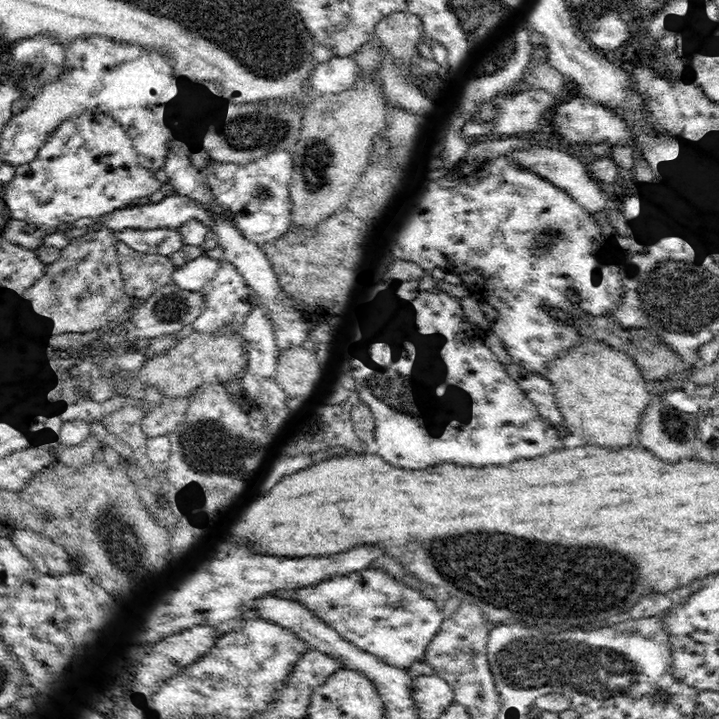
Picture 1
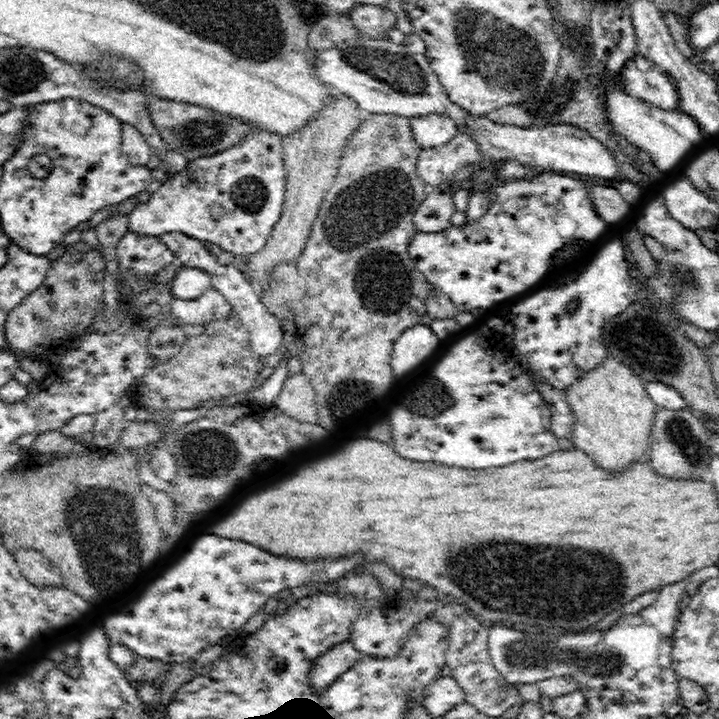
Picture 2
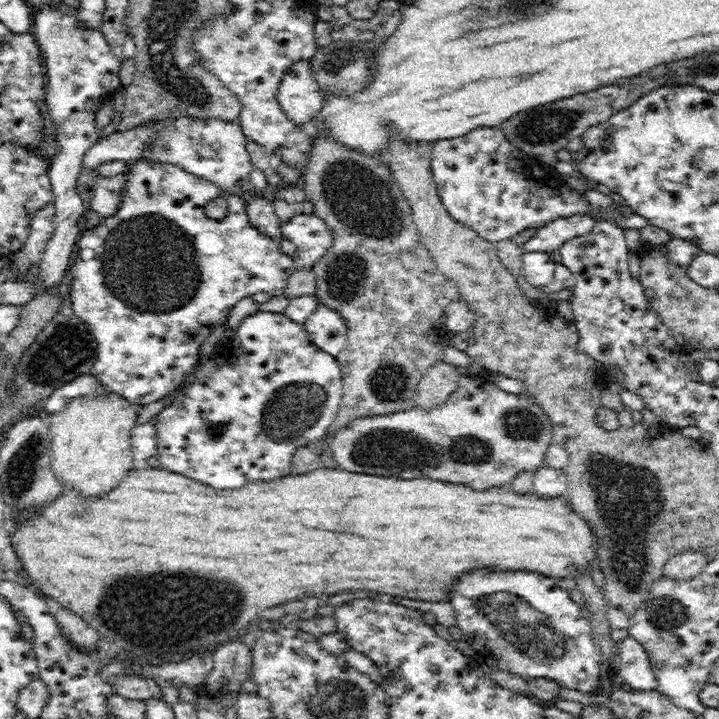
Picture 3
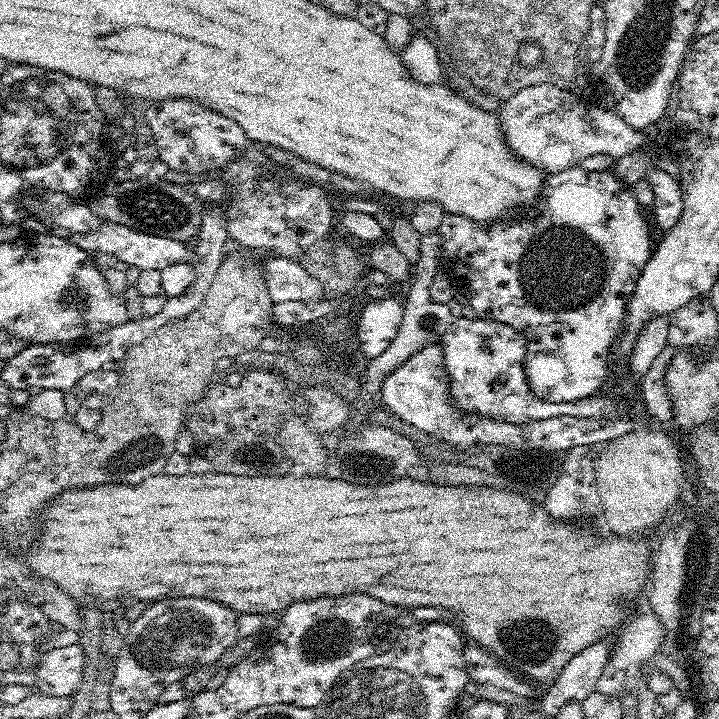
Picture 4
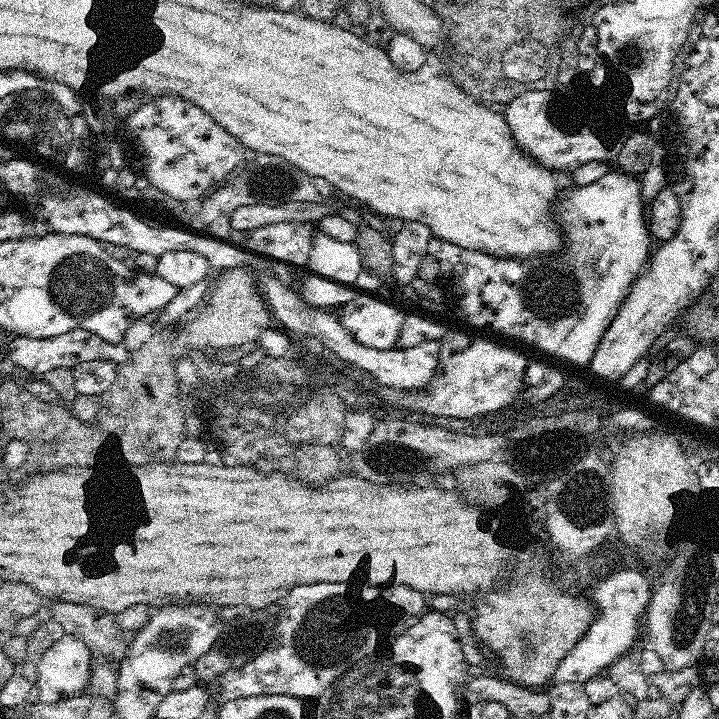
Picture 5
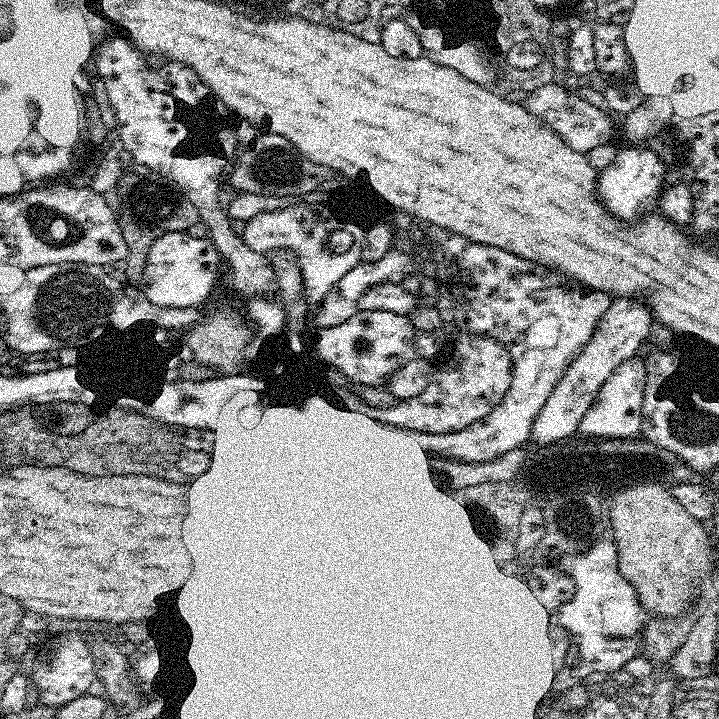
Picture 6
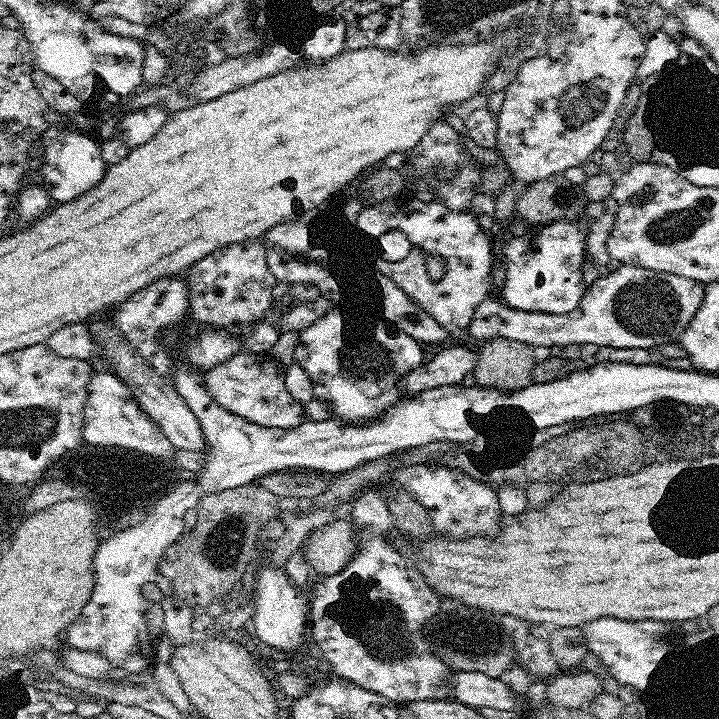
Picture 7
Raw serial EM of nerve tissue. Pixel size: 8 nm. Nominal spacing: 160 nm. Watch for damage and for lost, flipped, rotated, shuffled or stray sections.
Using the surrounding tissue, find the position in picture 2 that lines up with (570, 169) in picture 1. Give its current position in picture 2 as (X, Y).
(607, 202)

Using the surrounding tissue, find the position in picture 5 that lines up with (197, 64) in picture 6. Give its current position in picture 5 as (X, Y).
(191, 77)

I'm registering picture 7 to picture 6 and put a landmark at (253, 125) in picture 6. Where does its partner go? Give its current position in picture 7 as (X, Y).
(465, 125)

